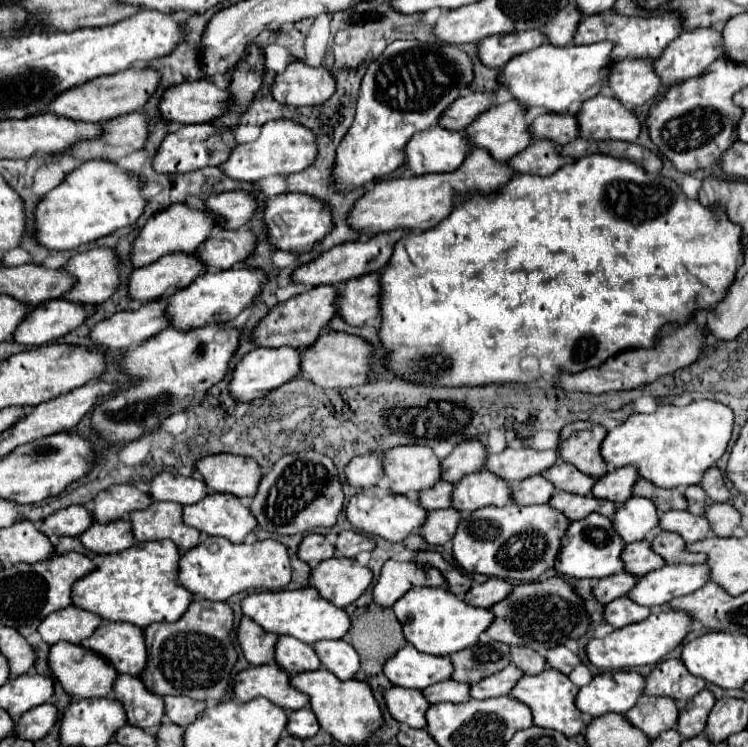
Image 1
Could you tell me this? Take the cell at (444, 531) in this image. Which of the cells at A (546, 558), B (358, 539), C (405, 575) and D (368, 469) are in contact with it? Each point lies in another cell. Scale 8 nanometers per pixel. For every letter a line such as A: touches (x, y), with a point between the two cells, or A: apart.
A: touches (455, 530)
B: apart
C: apart
D: apart

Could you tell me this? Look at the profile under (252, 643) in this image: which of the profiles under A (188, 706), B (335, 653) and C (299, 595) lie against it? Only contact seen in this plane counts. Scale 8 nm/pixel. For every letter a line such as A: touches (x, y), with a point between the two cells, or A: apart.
A: apart
B: apart
C: touches (261, 626)

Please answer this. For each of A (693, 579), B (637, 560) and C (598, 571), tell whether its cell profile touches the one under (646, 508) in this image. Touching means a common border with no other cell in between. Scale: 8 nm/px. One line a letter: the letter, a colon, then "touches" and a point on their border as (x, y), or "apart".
A: apart
B: touches (634, 541)
C: touches (616, 532)

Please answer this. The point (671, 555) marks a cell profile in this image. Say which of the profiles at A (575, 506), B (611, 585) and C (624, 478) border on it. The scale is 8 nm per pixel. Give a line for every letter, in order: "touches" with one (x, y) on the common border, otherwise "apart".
A: apart
B: apart
C: apart

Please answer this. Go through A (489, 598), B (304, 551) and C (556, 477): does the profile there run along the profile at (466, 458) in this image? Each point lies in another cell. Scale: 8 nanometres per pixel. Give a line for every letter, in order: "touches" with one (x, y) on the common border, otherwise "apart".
A: apart
B: apart
C: apart

